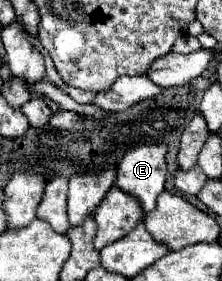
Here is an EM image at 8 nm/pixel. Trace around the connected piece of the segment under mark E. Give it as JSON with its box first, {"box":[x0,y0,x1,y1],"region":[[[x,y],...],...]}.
{"box":[116,145,166,213],"region":[[[140,145],[128,151],[118,165],[116,185],[134,195],[144,213],[156,207],[156,197],[164,191],[166,183],[166,145]]]}

